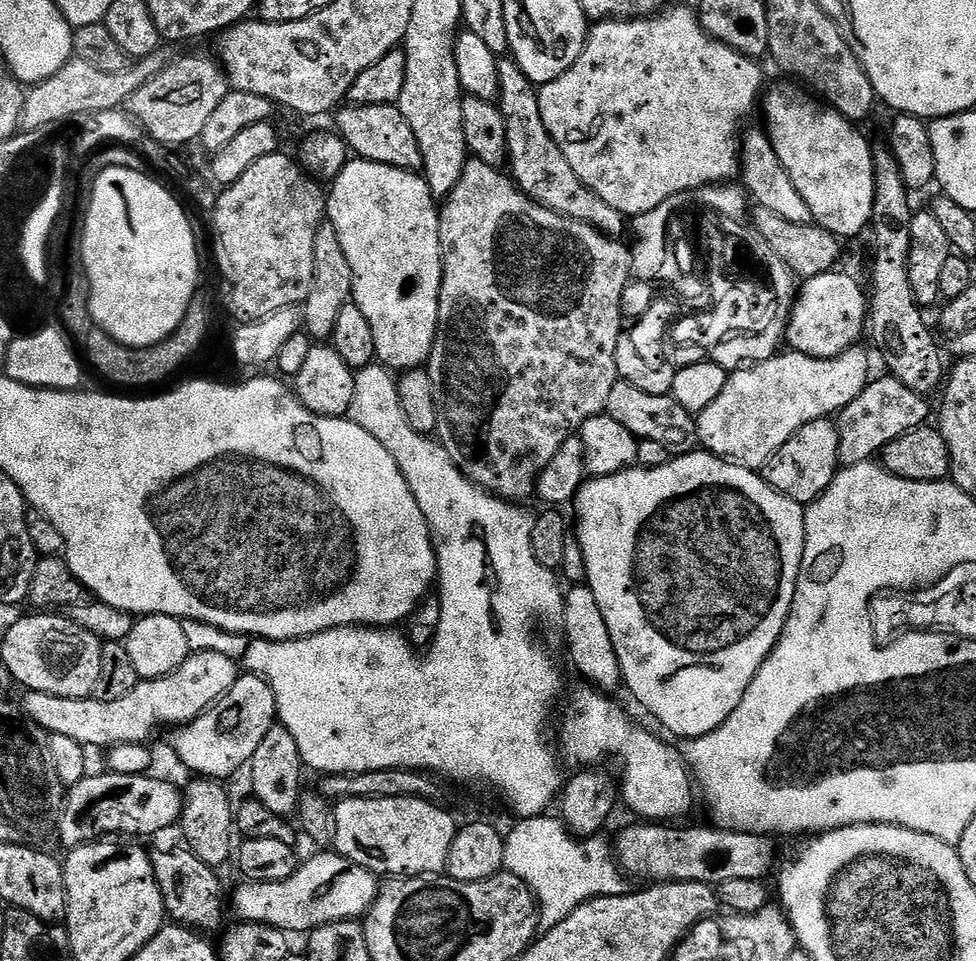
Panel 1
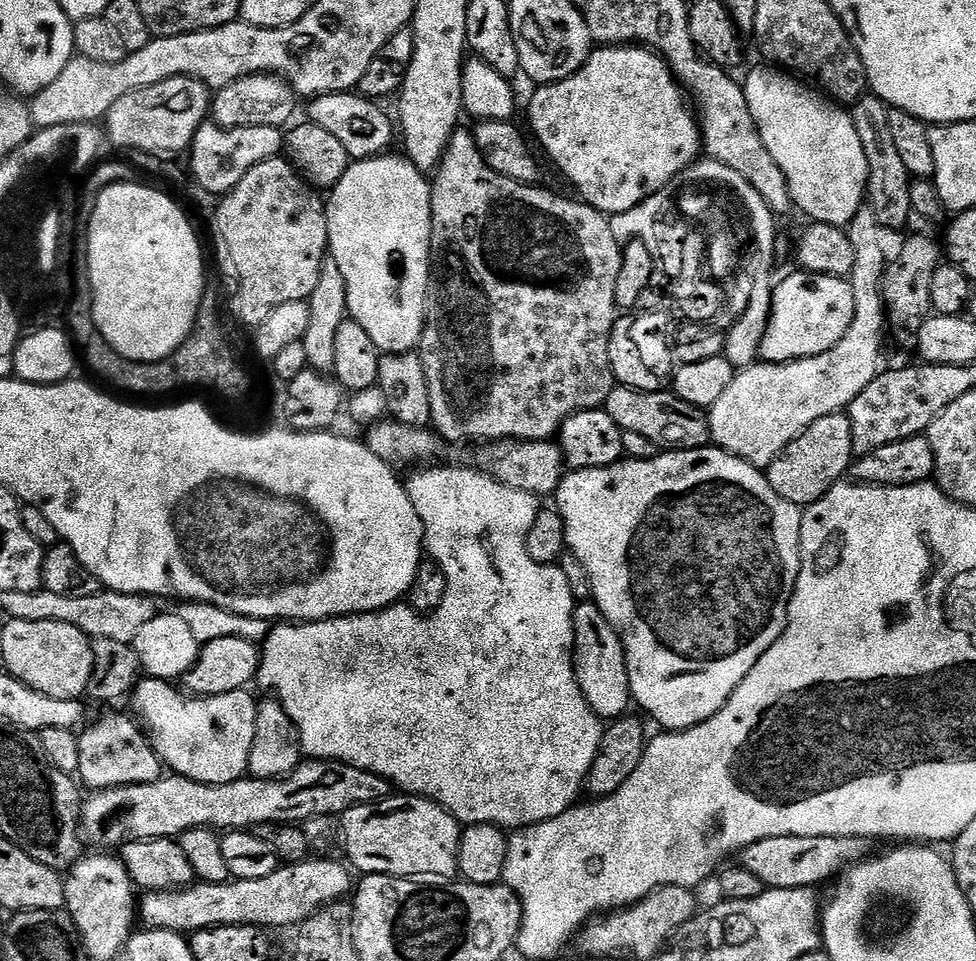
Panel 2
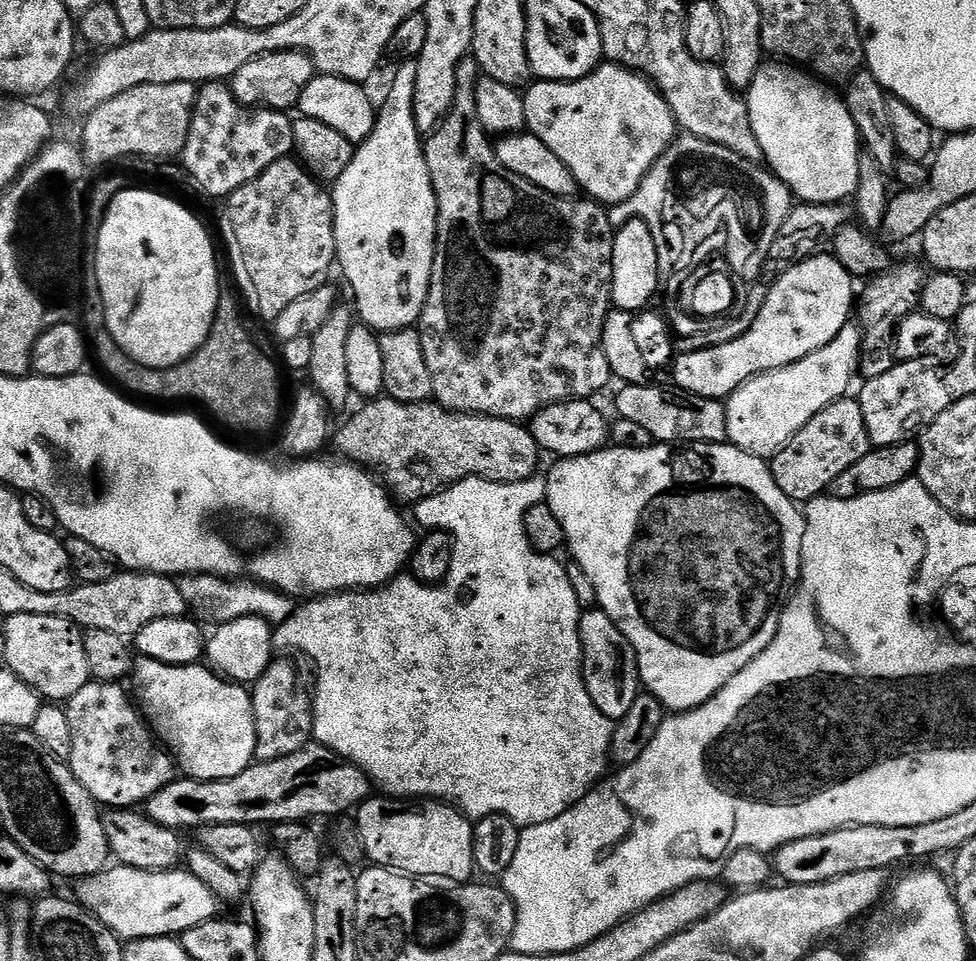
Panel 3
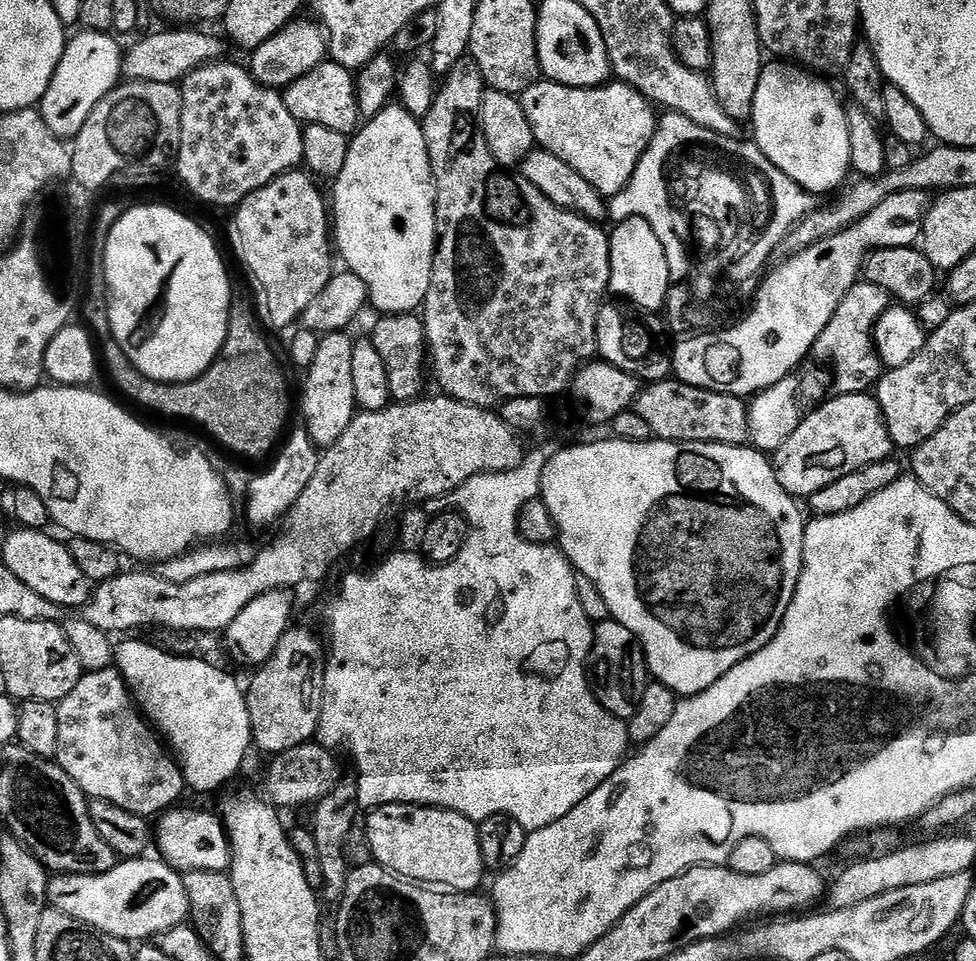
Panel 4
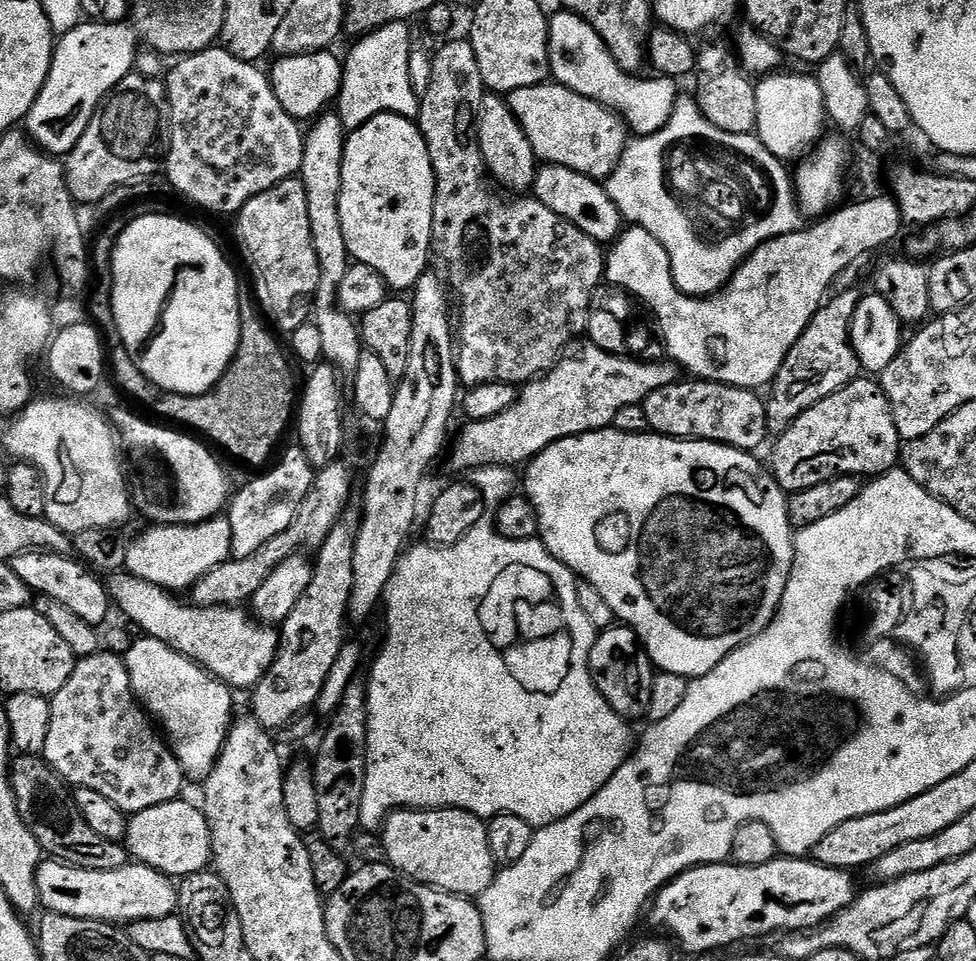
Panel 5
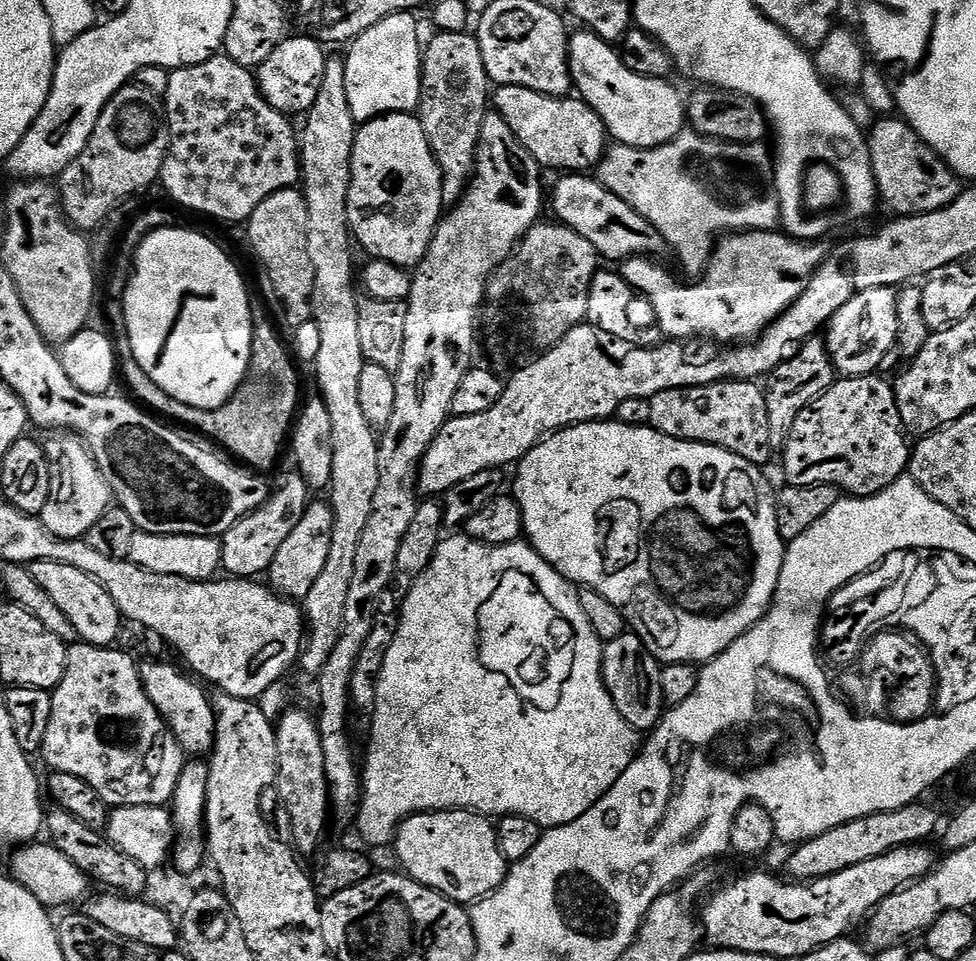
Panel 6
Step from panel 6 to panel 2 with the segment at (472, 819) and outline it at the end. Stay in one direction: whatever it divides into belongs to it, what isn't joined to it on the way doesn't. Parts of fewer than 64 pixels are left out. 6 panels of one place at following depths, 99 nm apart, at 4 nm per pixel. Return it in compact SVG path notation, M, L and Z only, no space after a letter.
M393 794L375 804L356 804L349 812L343 813L342 827L347 859L353 865L356 863L361 873L452 878L460 871L458 846L462 825L442 805L425 796Z

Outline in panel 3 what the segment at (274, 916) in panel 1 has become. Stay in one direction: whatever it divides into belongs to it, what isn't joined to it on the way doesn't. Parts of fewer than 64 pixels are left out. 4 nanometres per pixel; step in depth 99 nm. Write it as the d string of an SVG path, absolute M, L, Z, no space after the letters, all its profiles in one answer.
M112 866L97 876L83 877L77 884L80 885L74 896L78 903L124 942L149 940L155 936L176 938L190 930L190 926L198 926L218 916L216 893L186 870L151 872Z

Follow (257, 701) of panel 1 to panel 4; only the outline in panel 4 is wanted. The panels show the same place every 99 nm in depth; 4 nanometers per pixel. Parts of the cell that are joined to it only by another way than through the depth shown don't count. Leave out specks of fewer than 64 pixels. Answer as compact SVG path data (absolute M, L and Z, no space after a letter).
M124 638L115 645L114 667L123 676L133 701L178 757L185 785L191 791L212 792L222 787L235 778L248 748L253 747L248 698L242 684L230 673L195 660L195 655L175 656L144 640L132 639L136 638Z

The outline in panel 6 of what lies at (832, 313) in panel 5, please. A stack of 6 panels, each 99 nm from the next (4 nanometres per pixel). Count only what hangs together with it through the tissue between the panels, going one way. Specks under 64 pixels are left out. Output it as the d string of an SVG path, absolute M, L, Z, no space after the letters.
M820 338L805 340L794 354L794 358L782 361L774 371L768 373L763 389L766 418L770 418L770 442L773 449L783 449L798 414L802 414L806 405L836 383L837 379L838 373L832 365L832 355L828 352L825 341Z

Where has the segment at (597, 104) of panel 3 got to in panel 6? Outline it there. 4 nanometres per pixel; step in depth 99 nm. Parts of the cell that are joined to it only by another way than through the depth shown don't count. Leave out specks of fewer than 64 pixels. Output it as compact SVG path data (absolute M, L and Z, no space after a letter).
M501 84L494 92L494 111L506 118L506 126L510 126L516 141L540 163L541 169L564 168L560 170L568 174L584 174L595 169L605 154L606 129L602 118L582 99L544 96L538 90L526 90L526 86Z

